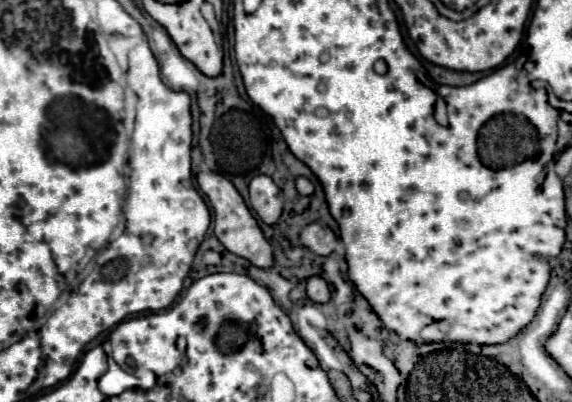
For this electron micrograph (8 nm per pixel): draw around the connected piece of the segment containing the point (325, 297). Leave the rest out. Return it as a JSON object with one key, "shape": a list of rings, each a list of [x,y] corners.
{"shape":[[[314,276],[307,280],[306,293],[313,302],[328,302],[331,298],[328,284],[320,276]]]}

